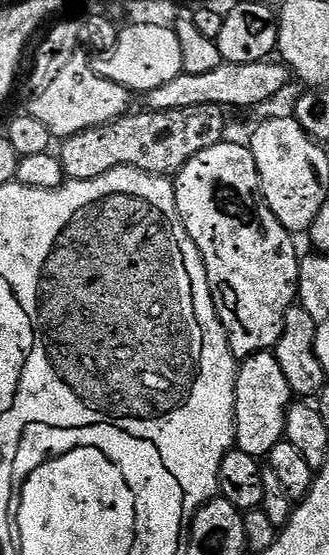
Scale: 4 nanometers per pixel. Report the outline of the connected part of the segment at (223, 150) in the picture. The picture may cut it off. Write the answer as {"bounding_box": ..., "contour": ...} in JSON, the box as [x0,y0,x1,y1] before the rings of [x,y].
{"bounding_box":[175,142,299,361],"contour":[[[244,142],[211,145],[203,153],[195,153],[187,165],[175,176],[175,201],[177,212],[199,249],[207,273],[213,304],[219,321],[227,333],[229,348],[238,361],[250,359],[260,351],[272,352],[279,337],[283,337],[285,315],[294,306],[299,295],[299,254],[293,244],[294,236],[277,220],[275,213],[261,198],[261,182],[255,165],[255,157]]]}

